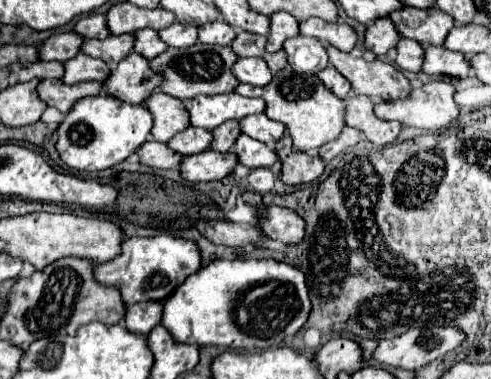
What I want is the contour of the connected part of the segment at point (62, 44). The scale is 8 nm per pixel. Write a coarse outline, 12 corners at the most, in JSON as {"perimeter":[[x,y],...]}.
{"perimeter":[[76,32],[52,34],[40,46],[40,60],[66,62],[80,52]]}

